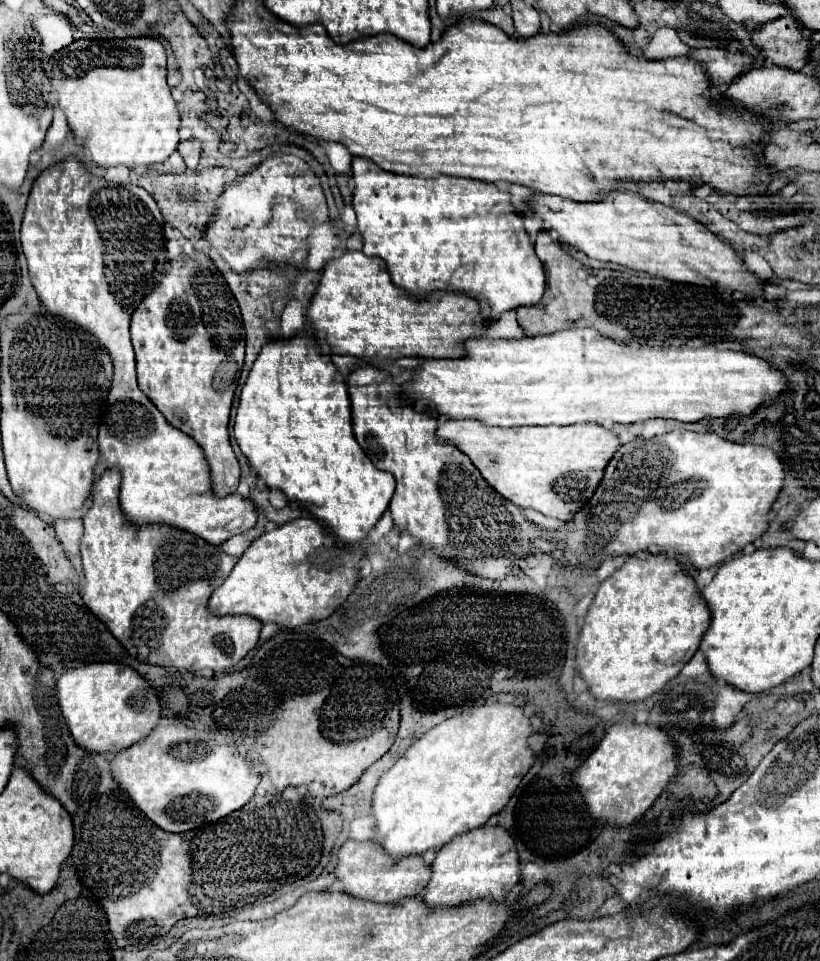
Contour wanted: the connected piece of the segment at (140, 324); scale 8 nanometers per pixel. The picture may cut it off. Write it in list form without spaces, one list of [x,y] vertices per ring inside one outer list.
[[[195,251],[193,255],[181,255],[181,257],[193,257],[193,259],[169,261],[169,269],[163,275],[159,287],[153,293],[149,293],[131,315],[131,341],[137,359],[137,379],[141,391],[163,413],[167,423],[187,433],[203,447],[211,467],[213,491],[219,497],[223,497],[235,493],[241,473],[239,461],[229,443],[229,413],[237,389],[235,377],[243,367],[245,329],[243,329],[239,305],[227,281],[223,279],[215,263],[209,259],[209,255]]]

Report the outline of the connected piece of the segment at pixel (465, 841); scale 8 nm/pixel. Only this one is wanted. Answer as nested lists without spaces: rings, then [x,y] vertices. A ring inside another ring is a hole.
[[[483,825],[453,837],[433,861],[433,875],[423,901],[429,907],[451,907],[481,897],[501,901],[519,881],[519,853],[511,833],[499,825]]]

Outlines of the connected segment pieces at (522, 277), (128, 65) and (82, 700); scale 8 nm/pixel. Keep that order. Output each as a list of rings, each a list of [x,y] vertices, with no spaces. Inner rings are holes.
[[[353,157],[353,179],[355,179],[355,191],[353,191],[353,209],[357,213],[357,221],[359,221],[359,233],[363,237],[363,253],[365,255],[375,255],[381,257],[387,267],[389,267],[389,275],[393,279],[393,283],[413,295],[427,295],[431,291],[457,291],[457,293],[465,293],[469,297],[475,297],[481,305],[481,313],[485,319],[495,321],[499,319],[499,315],[503,311],[509,309],[517,309],[519,305],[535,305],[539,303],[539,299],[543,297],[545,291],[545,271],[543,265],[539,261],[539,257],[535,255],[533,249],[533,241],[529,239],[525,227],[523,227],[523,219],[519,217],[519,211],[513,207],[511,203],[511,193],[509,191],[501,191],[491,183],[481,183],[469,178],[460,177],[439,177],[439,179],[423,179],[423,177],[411,177],[411,175],[395,175],[395,173],[387,173],[383,171],[379,165],[375,165],[373,161],[365,159],[365,157]]]
[[[127,37],[127,39],[77,39],[73,41],[69,47],[65,47],[63,51],[59,51],[59,67],[55,63],[55,73],[59,69],[59,79],[53,77],[51,79],[51,87],[53,87],[53,93],[57,97],[57,103],[59,107],[65,111],[67,115],[67,121],[69,121],[69,127],[73,131],[73,135],[81,137],[85,143],[85,147],[91,151],[91,157],[93,161],[99,165],[99,167],[111,167],[111,165],[127,165],[127,167],[147,167],[147,165],[153,165],[153,163],[161,163],[165,161],[179,145],[179,111],[177,111],[177,103],[175,99],[171,97],[171,91],[169,91],[169,85],[167,85],[167,69],[165,69],[165,47],[163,43],[159,43],[157,39],[153,37]]]
[[[89,663],[77,667],[57,681],[61,713],[77,745],[113,757],[147,737],[161,719],[159,695],[147,695],[153,685],[135,669],[121,663]]]

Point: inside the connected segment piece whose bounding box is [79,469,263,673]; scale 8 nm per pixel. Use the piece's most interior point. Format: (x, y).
(151, 587)

